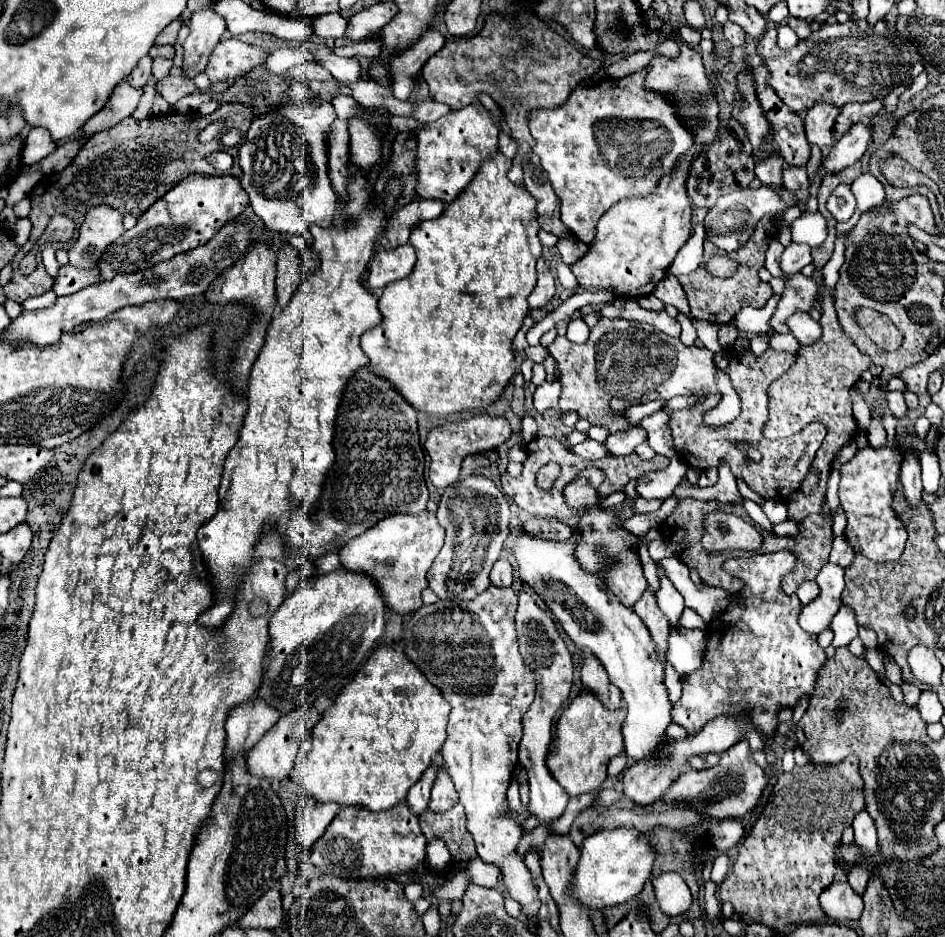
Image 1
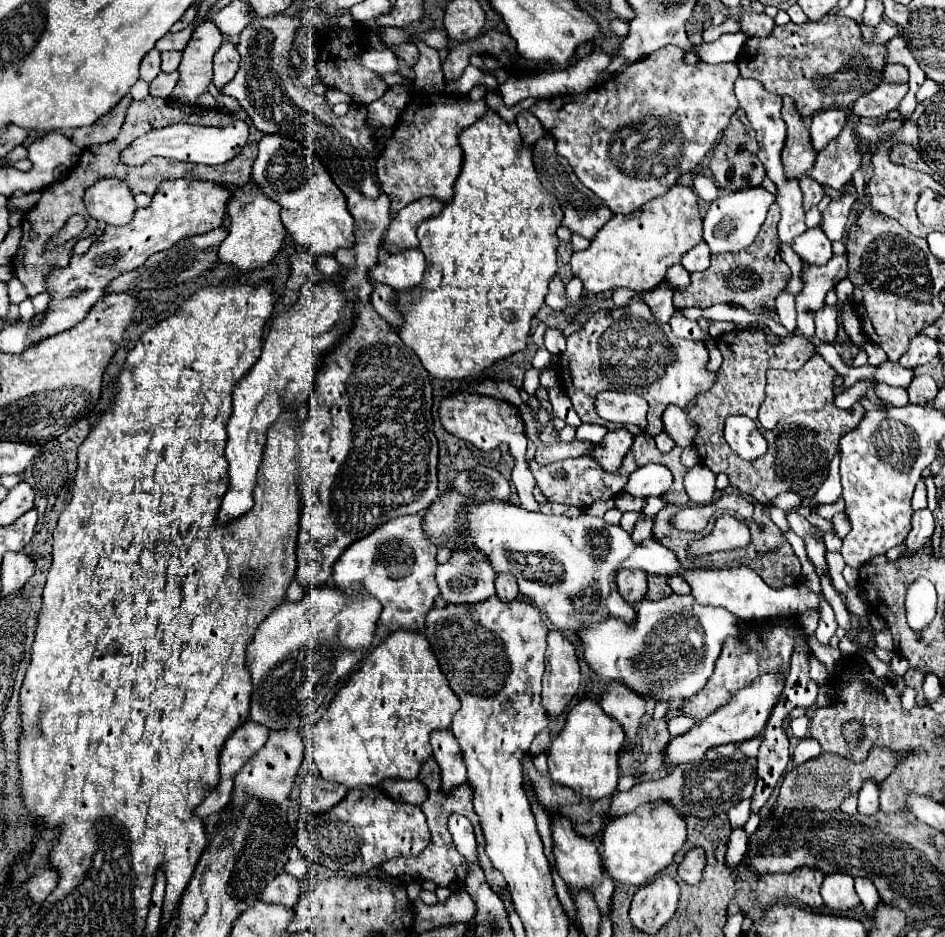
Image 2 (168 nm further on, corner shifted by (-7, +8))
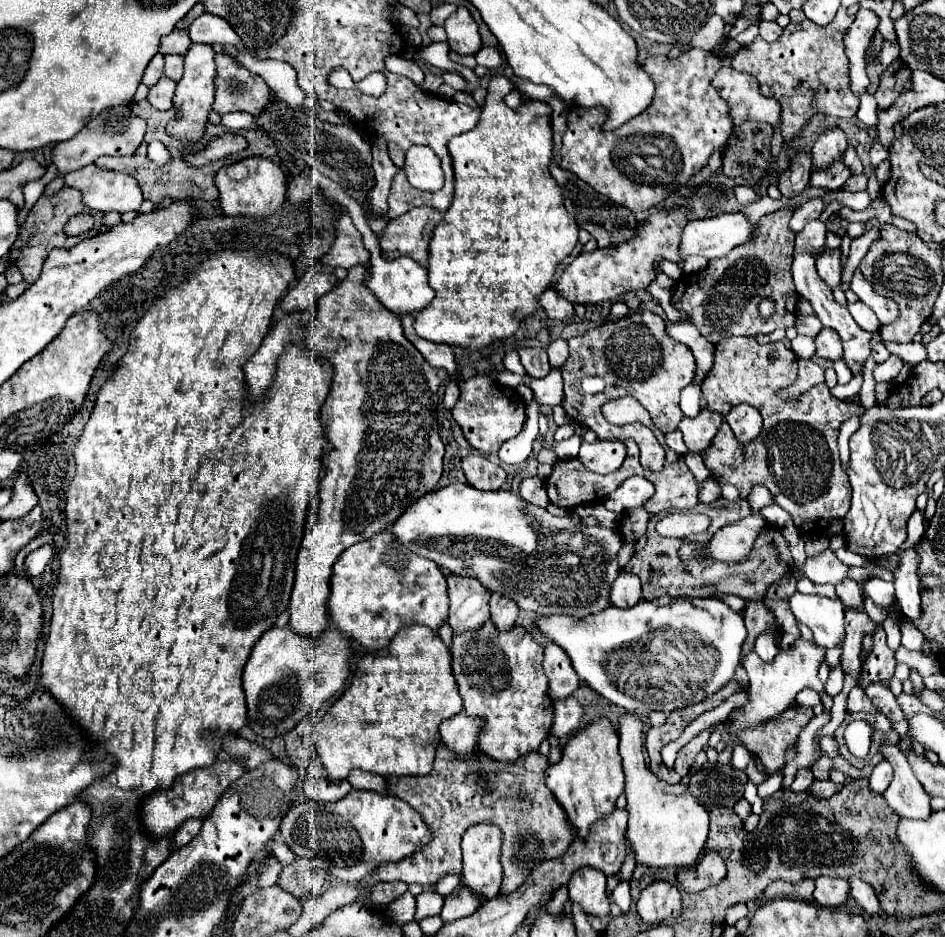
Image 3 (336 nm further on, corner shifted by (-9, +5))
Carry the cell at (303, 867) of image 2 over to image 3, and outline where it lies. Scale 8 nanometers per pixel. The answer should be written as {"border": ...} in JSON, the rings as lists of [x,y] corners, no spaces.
{"border":[[[272,840],[272,844],[270,844],[270,848],[272,848],[272,852],[274,852],[274,856],[282,862],[282,866],[286,866],[286,864],[290,864],[296,856],[292,854],[292,850],[284,844],[284,842],[280,842],[280,840]]]}

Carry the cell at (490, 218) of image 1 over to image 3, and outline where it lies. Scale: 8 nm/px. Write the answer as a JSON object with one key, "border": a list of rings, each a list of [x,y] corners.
{"border":[[[494,74],[490,78],[488,84],[488,94],[486,94],[486,102],[482,106],[482,114],[480,114],[480,122],[470,130],[464,132],[460,136],[454,136],[448,142],[448,152],[452,158],[452,168],[454,168],[454,200],[452,206],[444,212],[442,220],[438,222],[438,226],[434,228],[434,236],[430,242],[430,264],[428,264],[428,282],[430,286],[436,290],[434,300],[416,314],[416,334],[432,340],[432,342],[440,342],[440,344],[448,344],[448,346],[464,346],[464,348],[484,348],[494,340],[500,338],[508,338],[514,334],[514,330],[518,328],[520,320],[526,318],[528,314],[534,314],[534,310],[540,306],[538,298],[540,294],[550,286],[556,266],[558,262],[562,262],[578,244],[578,226],[576,220],[568,214],[566,206],[564,206],[564,198],[562,198],[562,190],[558,186],[558,182],[550,176],[550,158],[552,158],[552,108],[546,102],[540,100],[526,100],[518,106],[518,108],[510,108],[504,102],[504,96],[510,94],[512,90],[516,90],[516,86],[502,74]]]}

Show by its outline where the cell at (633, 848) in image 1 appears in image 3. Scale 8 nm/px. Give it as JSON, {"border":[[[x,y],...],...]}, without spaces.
{"border":[[[624,714],[620,720],[620,756],[626,774],[626,798],[628,798],[628,844],[636,850],[636,862],[666,868],[666,866],[692,866],[708,838],[710,816],[706,806],[700,804],[688,792],[684,784],[666,784],[658,780],[644,764],[642,754],[642,722],[636,716]]]}

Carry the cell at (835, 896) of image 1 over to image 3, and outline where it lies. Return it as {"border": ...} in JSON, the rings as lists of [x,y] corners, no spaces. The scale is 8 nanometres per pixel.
{"border":[[[820,876],[816,878],[816,890],[814,900],[824,908],[838,908],[844,906],[848,898],[848,882],[842,878],[828,878]]]}

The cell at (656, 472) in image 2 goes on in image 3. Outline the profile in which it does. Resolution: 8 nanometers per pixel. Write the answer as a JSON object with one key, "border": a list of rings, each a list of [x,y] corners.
{"border":[[[628,478],[616,488],[602,504],[612,512],[624,512],[636,506],[644,506],[644,502],[652,496],[652,484],[646,478]]]}

